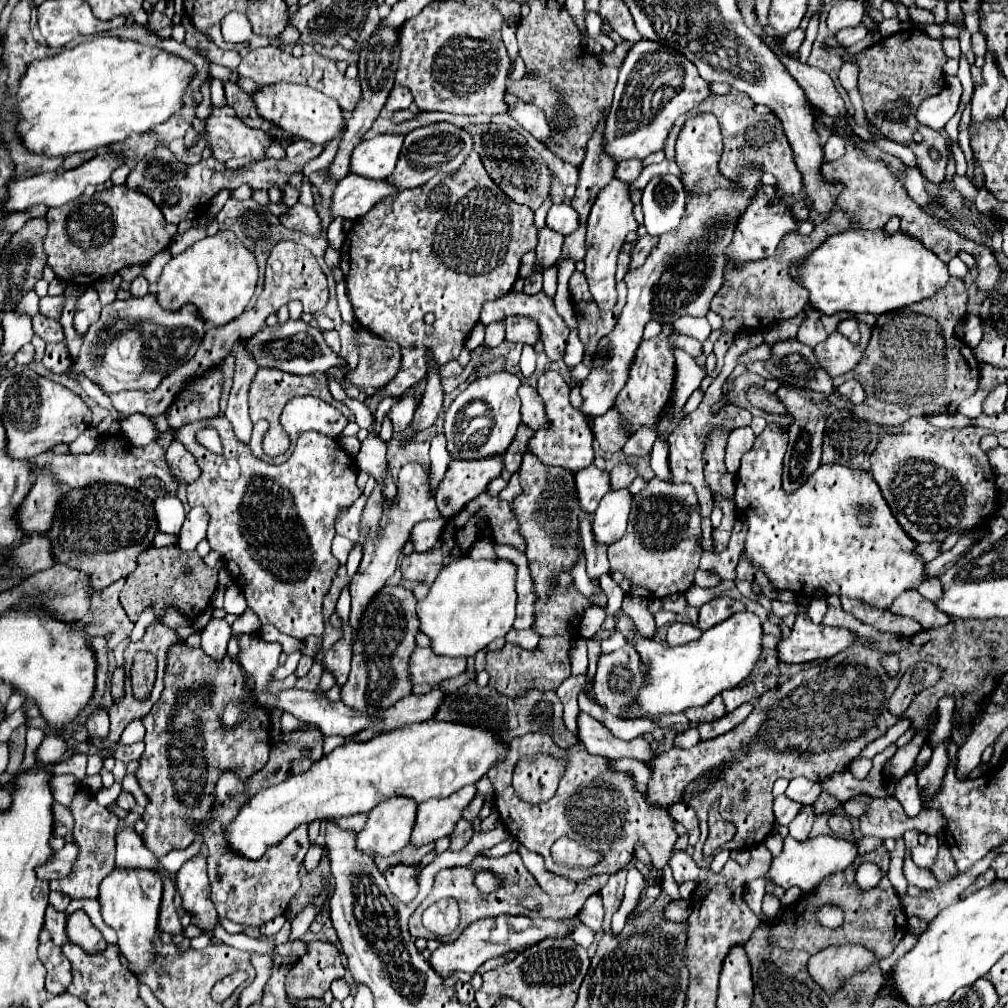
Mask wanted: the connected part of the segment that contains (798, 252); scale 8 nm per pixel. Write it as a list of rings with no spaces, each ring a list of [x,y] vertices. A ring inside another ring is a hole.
[[[833,210],[821,224],[815,226],[815,230],[811,232],[811,236],[807,236],[807,244],[803,240],[803,236],[795,230],[783,236],[783,242],[779,244],[779,250],[773,258],[765,258],[759,262],[750,262],[743,268],[735,268],[728,266],[725,273],[725,282],[721,286],[721,290],[715,294],[713,302],[711,302],[711,310],[715,310],[717,314],[723,316],[723,326],[725,326],[725,336],[715,344],[713,352],[717,356],[717,368],[713,374],[709,374],[703,382],[711,384],[713,378],[721,372],[723,368],[723,356],[729,348],[729,344],[723,342],[731,342],[735,332],[741,330],[753,330],[753,328],[765,328],[769,326],[773,320],[785,320],[785,318],[793,318],[797,316],[807,304],[807,288],[803,288],[799,282],[793,280],[793,276],[789,274],[789,268],[807,258],[813,250],[817,250],[829,236],[839,234],[843,230],[851,228],[851,220],[847,218],[847,214],[843,210]],[[781,300],[781,304],[786,304],[786,310],[777,310],[777,302]]]

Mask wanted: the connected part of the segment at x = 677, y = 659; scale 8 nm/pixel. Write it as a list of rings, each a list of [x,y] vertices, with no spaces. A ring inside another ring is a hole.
[[[737,612],[725,622],[719,622],[713,628],[705,630],[699,640],[675,648],[663,648],[659,642],[635,634],[635,650],[643,658],[647,682],[637,696],[639,710],[621,718],[645,718],[647,714],[661,716],[711,702],[711,698],[721,690],[735,688],[737,684],[749,678],[755,662],[761,656],[763,636],[765,632],[761,620],[753,612]]]

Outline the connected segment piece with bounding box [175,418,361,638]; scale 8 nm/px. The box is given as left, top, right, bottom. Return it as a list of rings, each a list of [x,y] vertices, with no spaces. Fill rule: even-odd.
[[[213,418],[181,426],[175,434],[179,442],[197,458],[201,476],[187,486],[187,500],[191,506],[205,506],[209,512],[207,542],[211,550],[219,552],[225,560],[231,578],[241,588],[247,606],[259,616],[261,624],[273,624],[283,634],[295,638],[307,638],[311,634],[321,636],[325,630],[321,604],[331,580],[339,568],[337,558],[331,554],[331,542],[335,538],[335,516],[341,506],[351,506],[359,498],[357,488],[357,464],[341,448],[337,440],[331,440],[319,432],[303,432],[291,458],[279,466],[267,464],[255,458],[249,446],[243,446],[225,418]],[[203,428],[215,428],[219,432],[223,452],[215,454],[195,440],[195,434]]]

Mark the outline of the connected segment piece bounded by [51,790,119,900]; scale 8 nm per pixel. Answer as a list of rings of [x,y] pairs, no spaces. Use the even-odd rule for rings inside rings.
[[[83,790],[77,792],[75,800],[69,806],[73,818],[75,818],[75,828],[73,828],[73,836],[75,842],[81,848],[81,854],[75,862],[75,870],[73,874],[69,874],[63,880],[53,880],[51,882],[51,890],[59,890],[65,892],[67,896],[71,896],[73,900],[81,900],[81,898],[97,898],[99,894],[99,882],[111,874],[113,866],[115,866],[115,834],[117,834],[117,824],[119,818],[109,812],[105,806],[99,806],[95,800],[91,800],[91,796]]]

